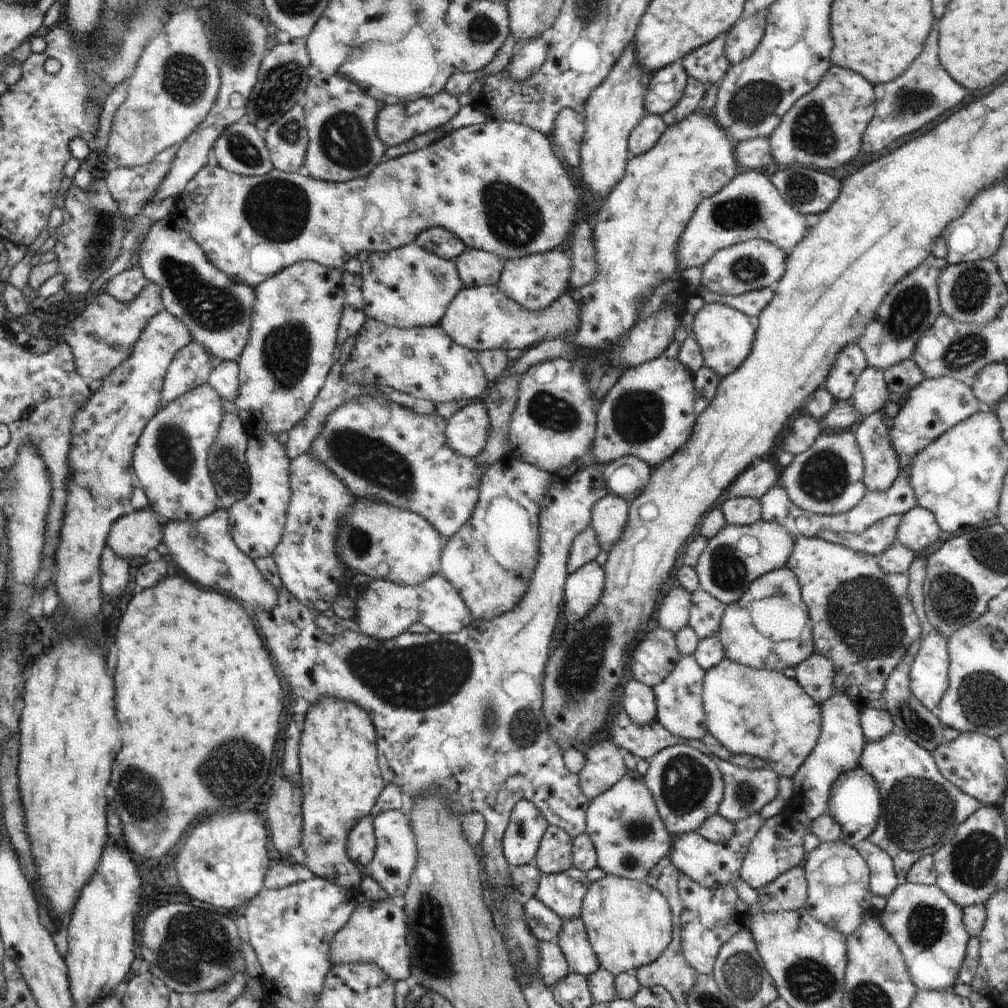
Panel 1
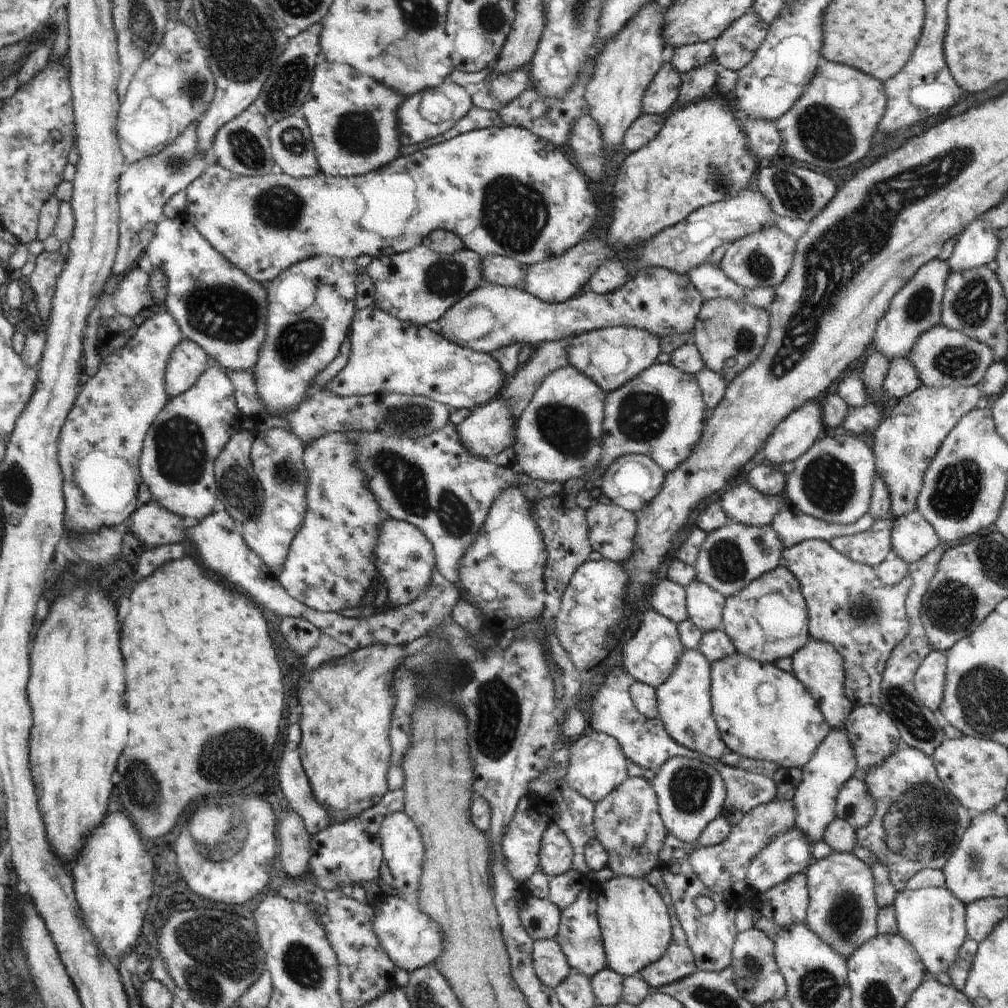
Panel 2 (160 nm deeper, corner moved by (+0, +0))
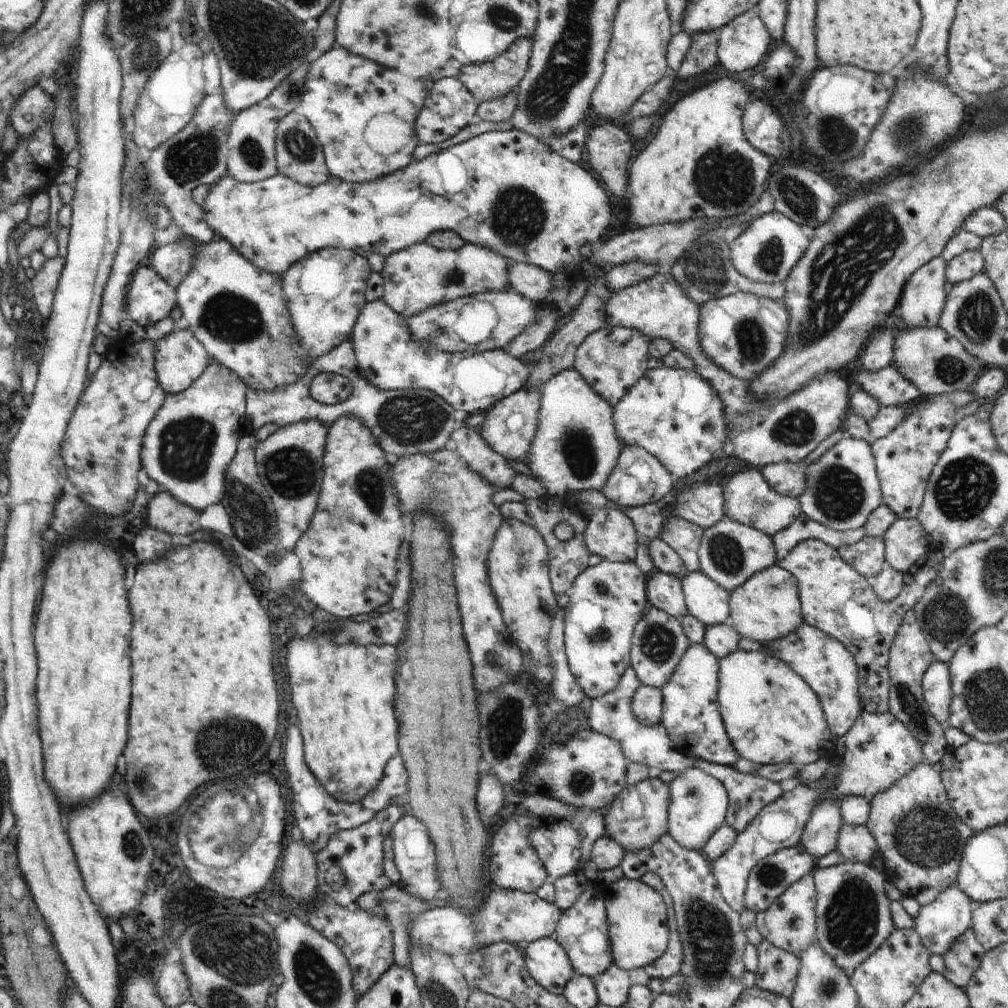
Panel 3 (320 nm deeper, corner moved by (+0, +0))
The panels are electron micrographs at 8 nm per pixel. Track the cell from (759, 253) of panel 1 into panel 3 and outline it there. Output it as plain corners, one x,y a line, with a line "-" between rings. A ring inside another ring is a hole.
778,211
754,219
730,244
734,268
746,278
756,282
784,283
794,265
804,256
810,239
802,233
800,225

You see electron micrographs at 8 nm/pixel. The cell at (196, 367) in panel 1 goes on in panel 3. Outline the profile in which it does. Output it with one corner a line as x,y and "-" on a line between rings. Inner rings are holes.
188,329
172,331
154,342
157,381
167,394
178,394
186,390
206,370
211,361
204,346

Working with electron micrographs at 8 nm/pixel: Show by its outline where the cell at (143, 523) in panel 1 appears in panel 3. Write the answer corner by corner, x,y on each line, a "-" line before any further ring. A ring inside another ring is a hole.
164,490
148,502
147,524
168,534
193,534
200,530
201,512
181,503

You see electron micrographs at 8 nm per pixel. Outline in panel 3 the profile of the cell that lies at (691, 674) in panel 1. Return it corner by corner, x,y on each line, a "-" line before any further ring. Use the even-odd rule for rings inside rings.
703,644
690,645
670,680
661,688
663,694
661,725
676,743
675,748
686,756
733,766
740,756
728,738
721,717
718,689
719,659

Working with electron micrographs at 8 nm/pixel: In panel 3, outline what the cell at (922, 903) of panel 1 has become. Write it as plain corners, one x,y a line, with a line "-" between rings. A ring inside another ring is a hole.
956,885
939,892
938,898
932,904
921,906
918,917
914,919
914,930
920,935
923,945
929,950
929,954
941,955
945,953
951,944
973,923
973,900
961,891

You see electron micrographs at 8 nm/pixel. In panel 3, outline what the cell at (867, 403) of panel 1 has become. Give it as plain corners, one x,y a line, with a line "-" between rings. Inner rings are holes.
888,328
876,330
872,338
866,342
858,356
864,369
867,371
882,370
891,364
893,351
894,331

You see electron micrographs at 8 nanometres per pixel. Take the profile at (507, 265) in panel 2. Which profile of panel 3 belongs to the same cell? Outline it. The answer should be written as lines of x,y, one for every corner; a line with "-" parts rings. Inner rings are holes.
510,262
507,273
509,286
536,304
544,302
554,288
551,274
534,265

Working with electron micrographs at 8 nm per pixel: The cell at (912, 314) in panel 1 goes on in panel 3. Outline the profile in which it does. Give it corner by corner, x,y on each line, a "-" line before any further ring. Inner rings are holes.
936,257
923,264
905,282
898,310
907,327
932,327
939,323
948,297
947,262

